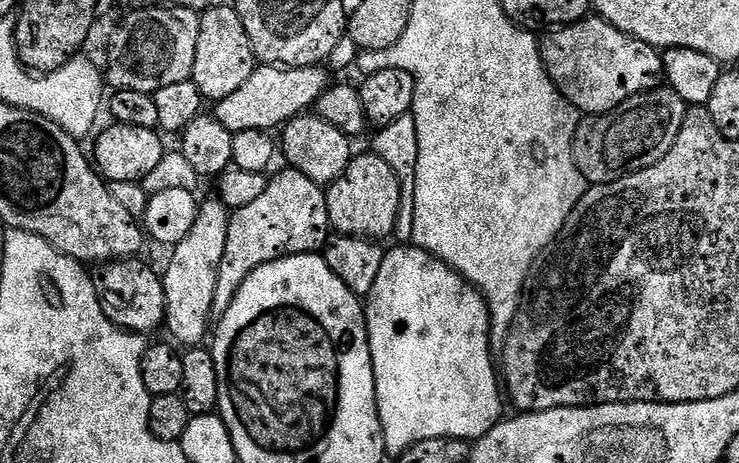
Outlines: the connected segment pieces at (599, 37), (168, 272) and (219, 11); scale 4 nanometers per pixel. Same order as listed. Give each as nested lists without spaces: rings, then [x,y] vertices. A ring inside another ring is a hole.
[[[592,14],[553,27],[539,41],[540,58],[548,77],[577,110],[584,114],[609,112],[622,102],[647,93],[661,79],[663,55],[636,36],[618,30],[609,20]]]
[[[212,198],[205,204],[203,201],[196,213],[196,221],[190,226],[186,236],[171,249],[172,257],[168,260],[168,269],[163,269],[166,328],[172,331],[171,339],[181,340],[184,346],[199,345],[203,341],[200,339],[209,335],[216,274],[226,248],[229,219],[230,209],[221,200]]]
[[[235,7],[209,8],[200,17],[198,44],[194,50],[191,81],[196,84],[203,99],[215,102],[234,94],[242,82],[258,67],[256,51],[252,49],[244,24]]]

